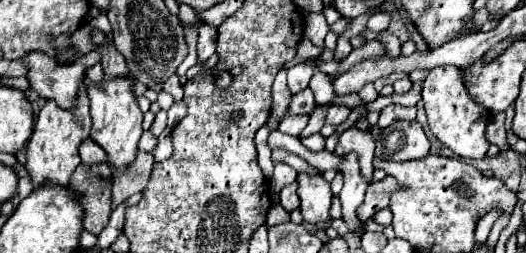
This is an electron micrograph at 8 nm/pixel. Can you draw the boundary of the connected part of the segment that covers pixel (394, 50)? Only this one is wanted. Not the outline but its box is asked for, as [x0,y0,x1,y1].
[361,29,401,58]

